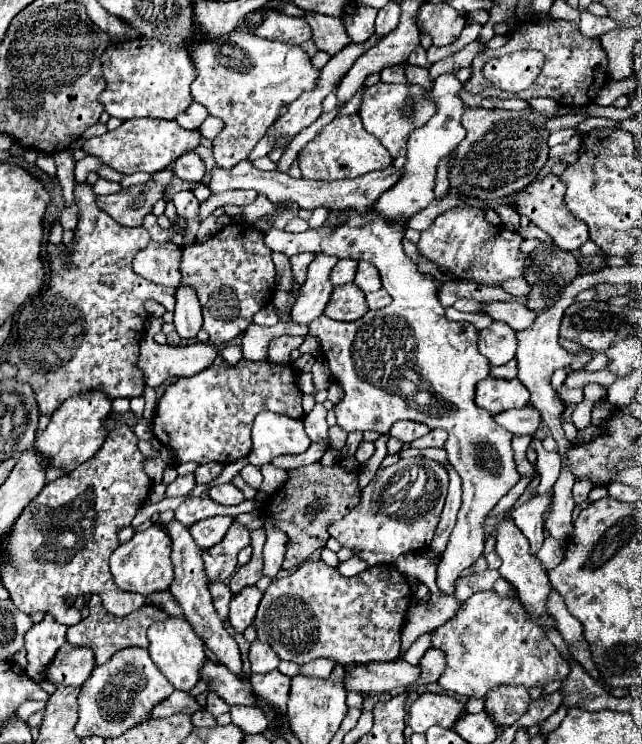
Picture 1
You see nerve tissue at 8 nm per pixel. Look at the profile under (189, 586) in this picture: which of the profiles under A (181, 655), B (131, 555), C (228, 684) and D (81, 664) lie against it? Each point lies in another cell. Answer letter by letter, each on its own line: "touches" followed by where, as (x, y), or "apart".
A: touches (194, 630)
B: touches (170, 555)
C: touches (232, 673)
D: apart

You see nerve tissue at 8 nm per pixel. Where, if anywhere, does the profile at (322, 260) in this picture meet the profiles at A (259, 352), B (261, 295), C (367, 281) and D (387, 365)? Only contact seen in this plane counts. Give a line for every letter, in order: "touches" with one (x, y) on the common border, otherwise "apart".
A: touches (297, 323)
B: apart
C: apart
D: touches (327, 254)

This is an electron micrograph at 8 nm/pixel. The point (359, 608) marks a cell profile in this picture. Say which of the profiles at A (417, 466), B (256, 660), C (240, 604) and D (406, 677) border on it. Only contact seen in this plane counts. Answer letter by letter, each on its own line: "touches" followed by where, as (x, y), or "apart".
A: touches (381, 564)
B: touches (271, 647)
C: touches (257, 608)
D: touches (379, 661)

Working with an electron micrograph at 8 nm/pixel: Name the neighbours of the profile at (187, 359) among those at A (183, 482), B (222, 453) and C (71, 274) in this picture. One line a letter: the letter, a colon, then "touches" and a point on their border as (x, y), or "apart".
A: apart
B: touches (195, 374)
C: touches (137, 360)

